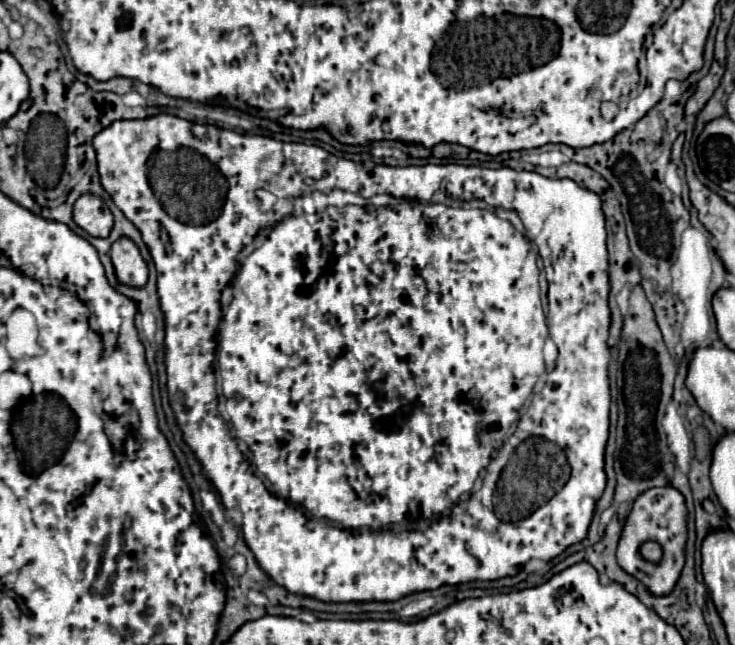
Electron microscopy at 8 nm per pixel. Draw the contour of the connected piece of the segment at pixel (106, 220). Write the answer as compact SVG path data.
M84 194L74 204L74 222L90 236L106 238L112 230L114 218L112 218L112 212L98 196Z

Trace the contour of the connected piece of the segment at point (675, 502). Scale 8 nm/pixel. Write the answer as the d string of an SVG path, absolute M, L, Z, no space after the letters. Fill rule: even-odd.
M664 486L664 488L650 488L644 494L640 494L632 506L632 512L624 522L616 551L618 564L628 574L640 578L648 586L648 590L652 590L652 594L668 594L668 590L672 590L672 586L680 576L680 570L684 566L684 546L688 538L686 514L688 510L684 496L676 488ZM653 516L666 516L666 534L662 540L657 540L661 536L662 520L659 518L653 520ZM649 540L658 542L664 550L660 564L650 564L640 556L640 545Z

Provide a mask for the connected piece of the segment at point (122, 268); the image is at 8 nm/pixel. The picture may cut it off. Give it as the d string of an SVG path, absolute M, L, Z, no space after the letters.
M120 238L112 244L110 250L114 272L120 284L142 288L148 280L148 266L140 256L140 250L128 238Z

